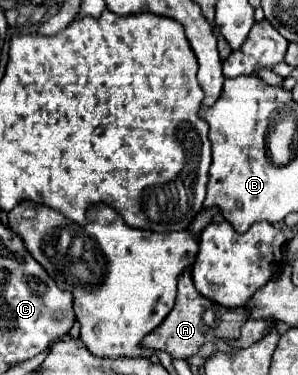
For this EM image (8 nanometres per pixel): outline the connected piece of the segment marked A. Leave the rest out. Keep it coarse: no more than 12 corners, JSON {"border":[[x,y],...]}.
{"border":[[179,277],[175,307],[141,347],[189,359],[239,339],[245,309],[221,307]]}

